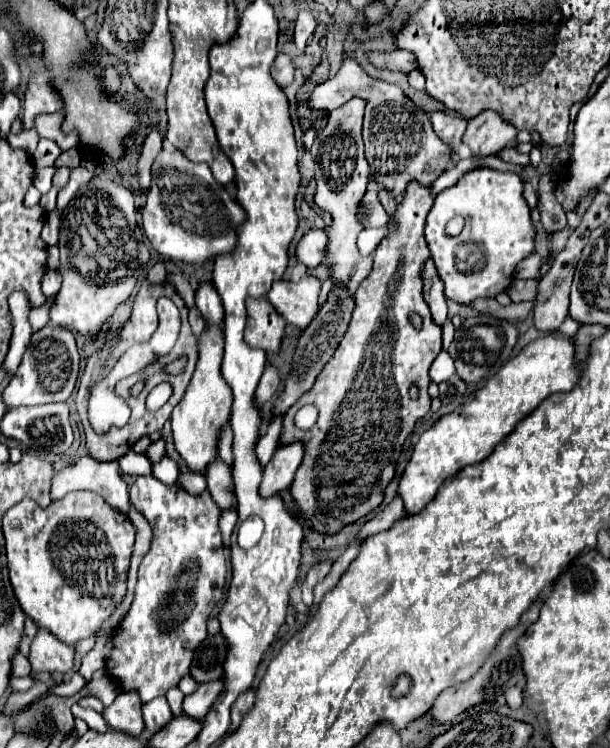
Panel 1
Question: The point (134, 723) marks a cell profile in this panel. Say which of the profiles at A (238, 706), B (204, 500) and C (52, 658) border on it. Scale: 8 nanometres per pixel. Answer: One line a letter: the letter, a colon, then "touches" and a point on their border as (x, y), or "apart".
A: apart
B: touches (136, 693)
C: apart

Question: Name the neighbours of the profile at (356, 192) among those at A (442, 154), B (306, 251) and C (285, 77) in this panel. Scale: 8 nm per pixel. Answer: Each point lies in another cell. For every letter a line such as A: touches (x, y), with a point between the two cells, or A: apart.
A: touches (361, 128)
B: touches (326, 245)
C: apart

